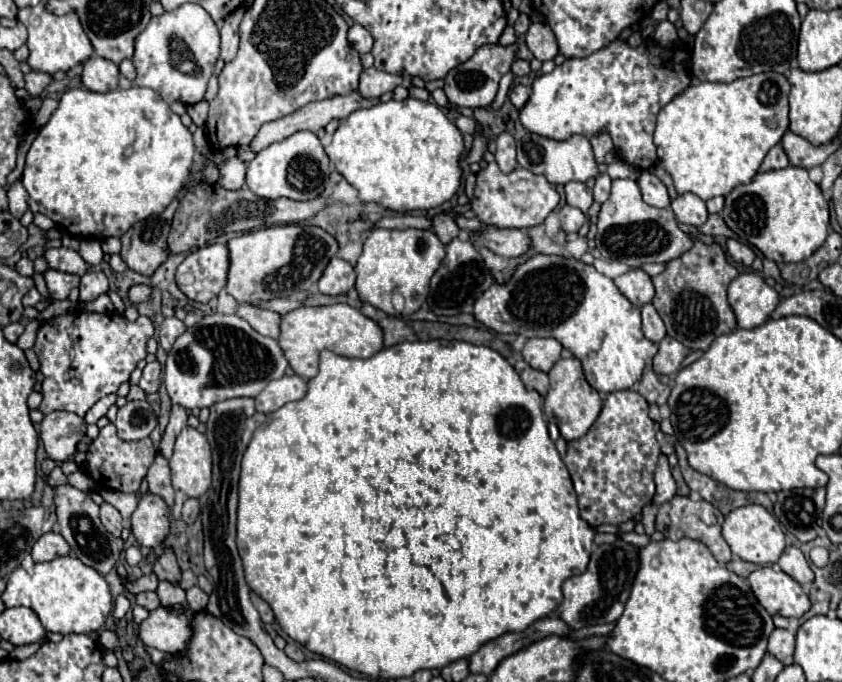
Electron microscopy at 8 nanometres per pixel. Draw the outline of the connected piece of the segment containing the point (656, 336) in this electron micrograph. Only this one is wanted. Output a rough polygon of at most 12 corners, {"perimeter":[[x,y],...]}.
{"perimeter":[[653,304],[641,308],[643,332],[651,342],[665,338],[665,324]]}

